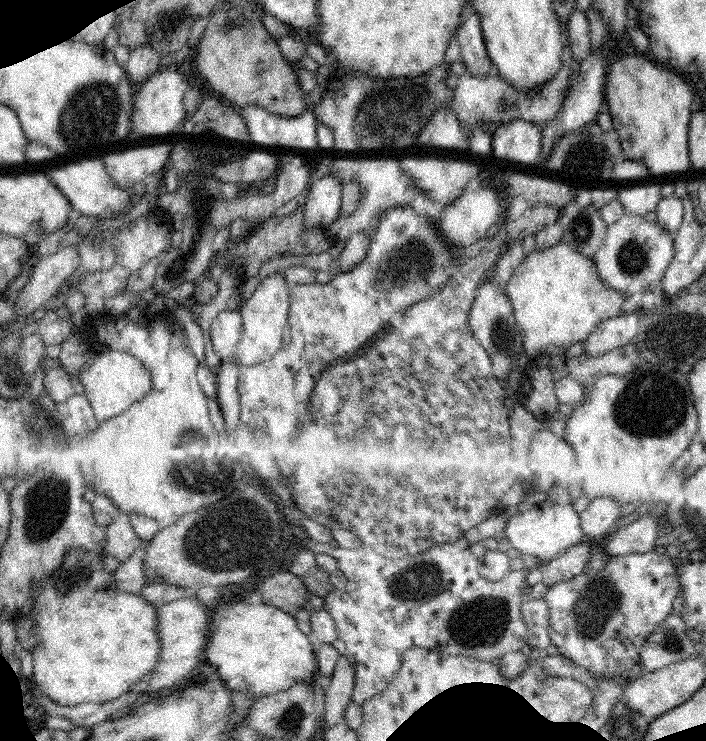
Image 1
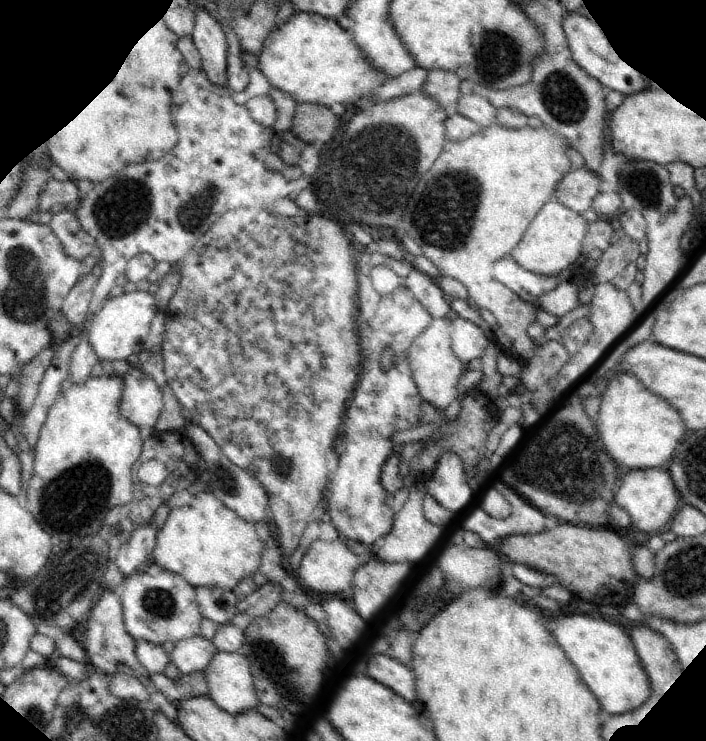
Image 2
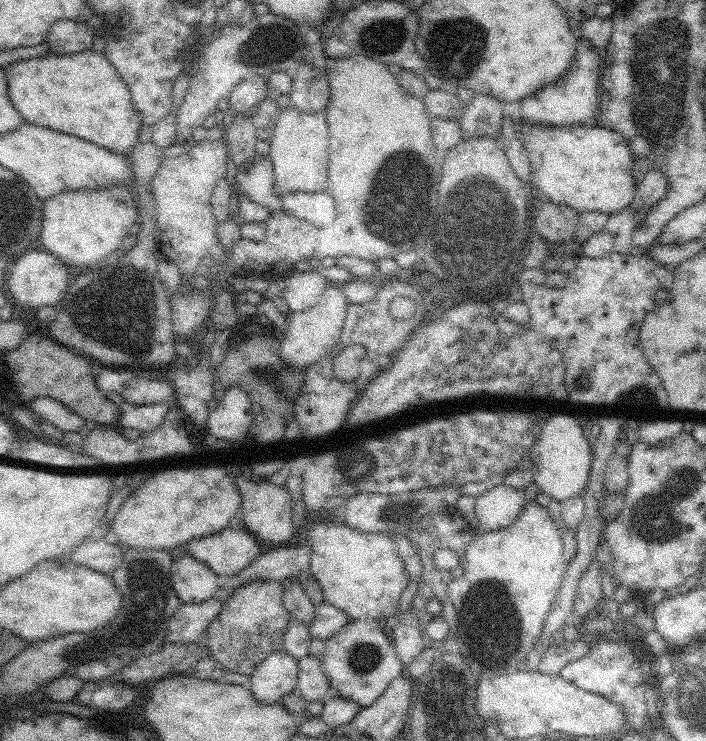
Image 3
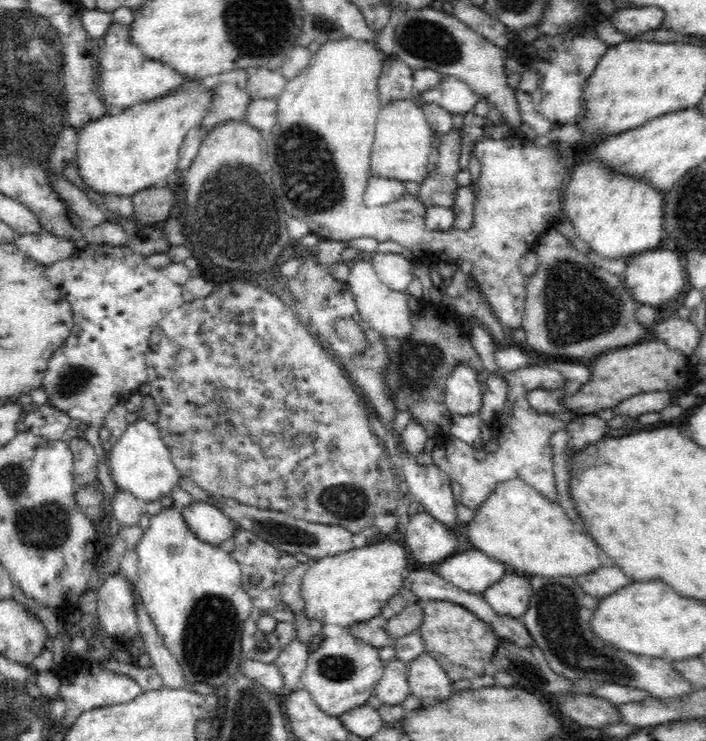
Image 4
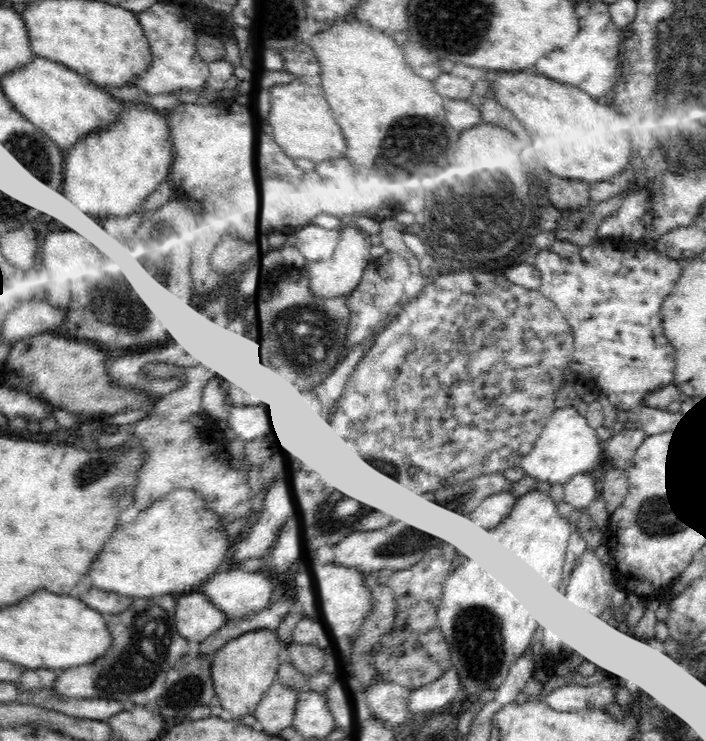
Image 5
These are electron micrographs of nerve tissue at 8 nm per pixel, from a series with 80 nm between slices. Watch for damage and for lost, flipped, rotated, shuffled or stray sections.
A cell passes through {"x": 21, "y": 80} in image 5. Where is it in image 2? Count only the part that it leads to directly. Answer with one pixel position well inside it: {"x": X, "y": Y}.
{"x": 705, "y": 394}

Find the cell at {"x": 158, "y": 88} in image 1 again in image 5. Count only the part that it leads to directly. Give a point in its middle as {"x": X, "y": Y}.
{"x": 68, "y": 256}

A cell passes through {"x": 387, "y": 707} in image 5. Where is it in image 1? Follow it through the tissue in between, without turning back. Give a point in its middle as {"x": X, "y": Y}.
{"x": 607, "y": 334}

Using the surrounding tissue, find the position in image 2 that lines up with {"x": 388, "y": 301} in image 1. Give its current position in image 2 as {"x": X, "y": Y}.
{"x": 344, "y": 464}

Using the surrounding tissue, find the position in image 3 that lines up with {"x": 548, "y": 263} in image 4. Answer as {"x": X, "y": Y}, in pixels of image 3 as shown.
{"x": 147, "y": 266}

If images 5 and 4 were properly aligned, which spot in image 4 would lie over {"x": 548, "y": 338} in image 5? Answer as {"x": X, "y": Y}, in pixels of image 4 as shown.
{"x": 169, "y": 350}

